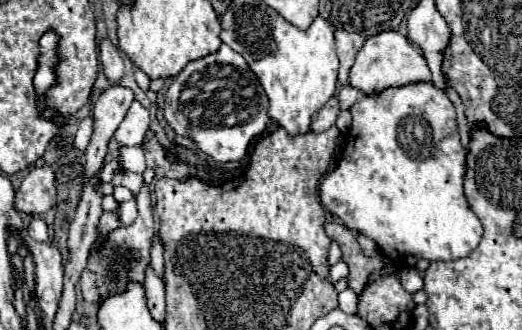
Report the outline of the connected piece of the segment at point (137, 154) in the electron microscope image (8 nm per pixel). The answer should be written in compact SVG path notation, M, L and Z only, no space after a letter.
M121 147L115 157L123 169L143 169L145 167L145 153L141 147Z

